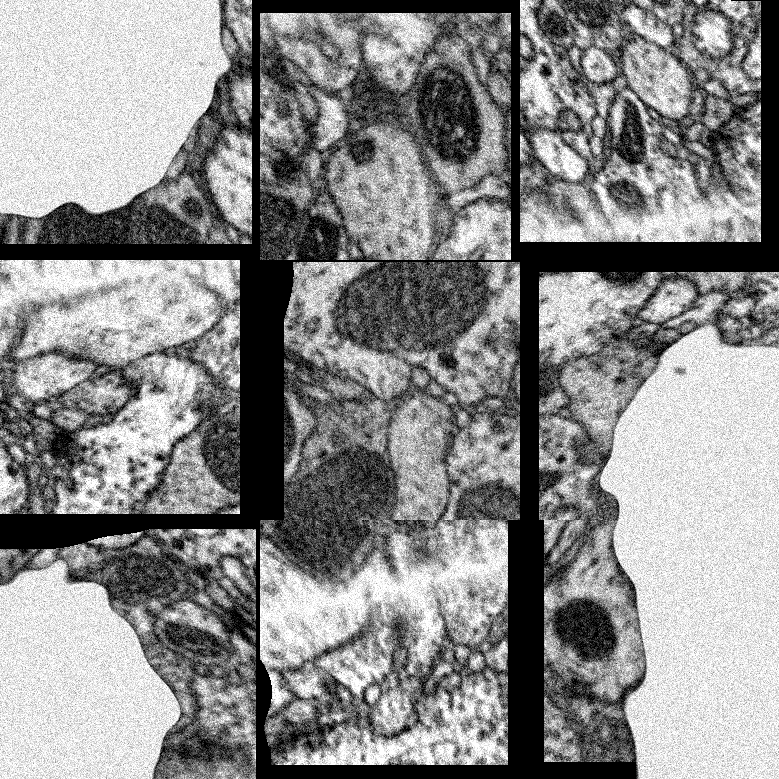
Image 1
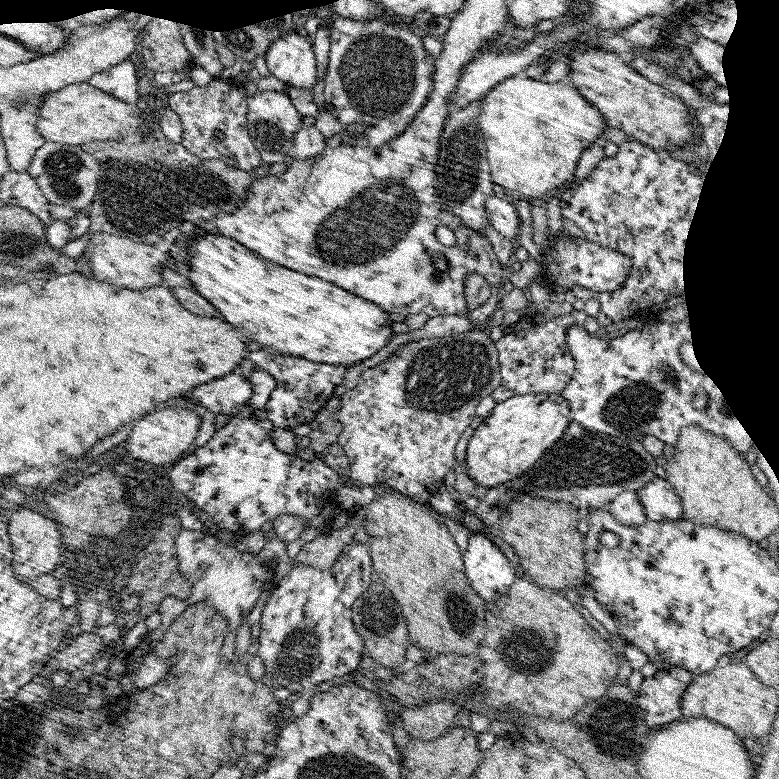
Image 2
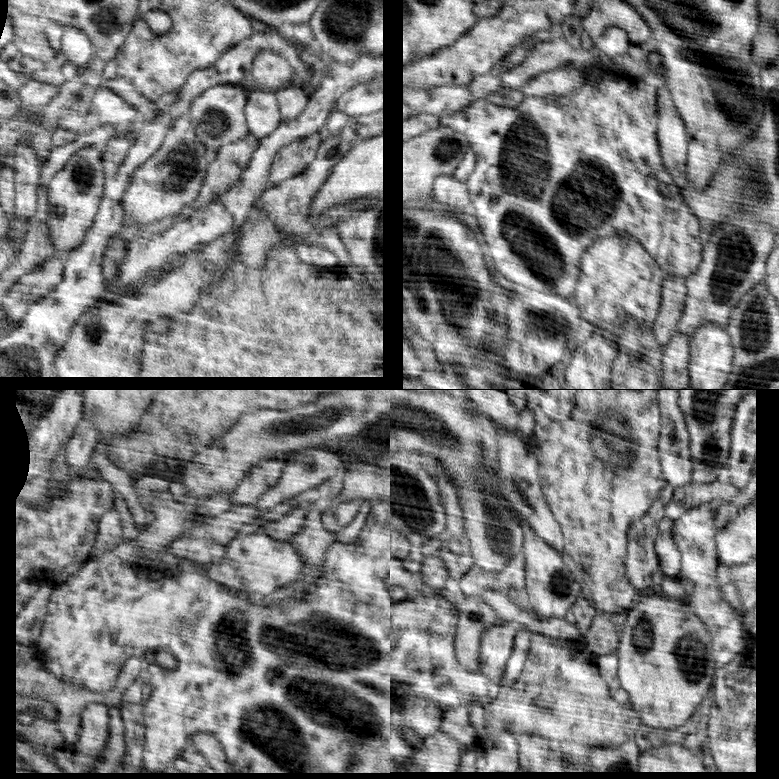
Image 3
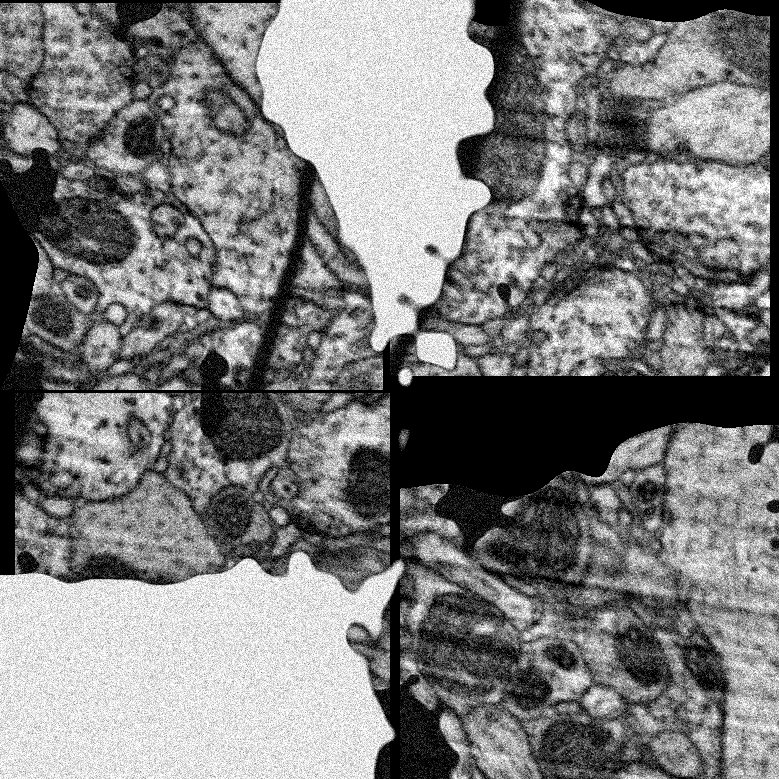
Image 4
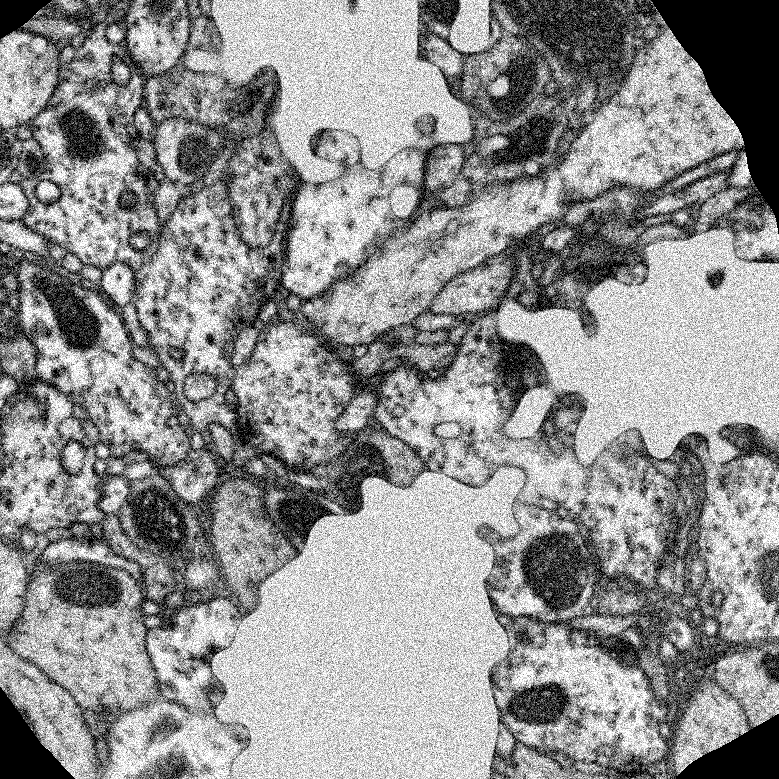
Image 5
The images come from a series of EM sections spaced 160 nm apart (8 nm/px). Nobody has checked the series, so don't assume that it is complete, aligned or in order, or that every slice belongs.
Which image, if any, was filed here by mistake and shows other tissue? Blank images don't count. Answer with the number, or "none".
3

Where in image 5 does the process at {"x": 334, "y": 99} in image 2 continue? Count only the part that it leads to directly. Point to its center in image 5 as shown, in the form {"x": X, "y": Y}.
{"x": 88, "y": 133}

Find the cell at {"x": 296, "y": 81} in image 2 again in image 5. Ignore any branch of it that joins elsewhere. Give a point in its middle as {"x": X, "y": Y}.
{"x": 157, "y": 29}

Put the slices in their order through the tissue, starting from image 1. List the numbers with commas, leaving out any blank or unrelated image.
1, 5, 4, 2

